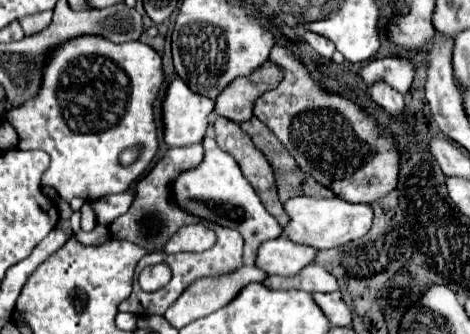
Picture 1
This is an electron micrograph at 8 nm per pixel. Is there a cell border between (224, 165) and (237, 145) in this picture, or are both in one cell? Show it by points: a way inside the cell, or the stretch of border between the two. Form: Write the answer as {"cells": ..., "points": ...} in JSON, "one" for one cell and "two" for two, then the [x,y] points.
{"cells":"two","points":[[212,126],[217,146],[221,150],[228,152],[237,161],[243,176],[256,190],[257,196],[259,196],[263,204]]}

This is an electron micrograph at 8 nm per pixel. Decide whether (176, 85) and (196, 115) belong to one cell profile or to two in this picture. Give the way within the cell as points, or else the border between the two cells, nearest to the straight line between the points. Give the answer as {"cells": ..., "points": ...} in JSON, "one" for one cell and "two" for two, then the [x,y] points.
{"cells":"one","points":[[183,102]]}

